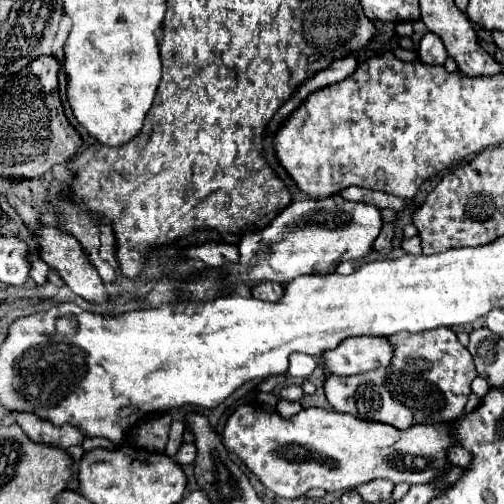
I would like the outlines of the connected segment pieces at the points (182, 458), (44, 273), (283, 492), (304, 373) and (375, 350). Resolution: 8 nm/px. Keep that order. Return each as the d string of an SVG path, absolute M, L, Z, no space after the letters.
M181 444L181 448L177 450L177 454L173 456L181 466L191 464L195 460L195 446L193 444Z
M43 260L31 262L31 278L37 282L37 286L45 284L47 282L47 276L49 276L49 266Z
M243 404L227 420L223 430L223 440L229 450L233 450L245 466L261 480L261 484L281 498L299 498L311 488L321 488L325 492L345 492L355 490L359 484L371 482L375 478L389 480L393 484L427 484L437 470L449 466L445 452L453 442L449 436L449 424L439 426L411 426L401 432L389 424L367 422L351 414L339 414L325 408L303 408L291 418L283 418L279 412L267 412L263 404Z
M295 352L291 354L291 360L289 360L289 374L301 380L307 380L315 370L315 366L317 366L317 360L313 356L303 356L301 352Z
M359 336L343 340L343 344L327 352L327 356L323 356L321 362L325 374L353 376L387 366L391 362L391 354L393 350L387 344L387 338Z

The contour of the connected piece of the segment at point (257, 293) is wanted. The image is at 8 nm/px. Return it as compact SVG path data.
M263 282L263 284L259 284L259 286L253 288L253 296L257 300L275 302L275 300L279 300L279 296L283 296L283 286L275 284L275 282Z

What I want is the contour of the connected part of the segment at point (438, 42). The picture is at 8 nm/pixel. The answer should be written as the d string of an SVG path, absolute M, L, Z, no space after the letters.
M427 32L419 42L419 60L425 64L443 64L447 60L447 48L439 34Z

